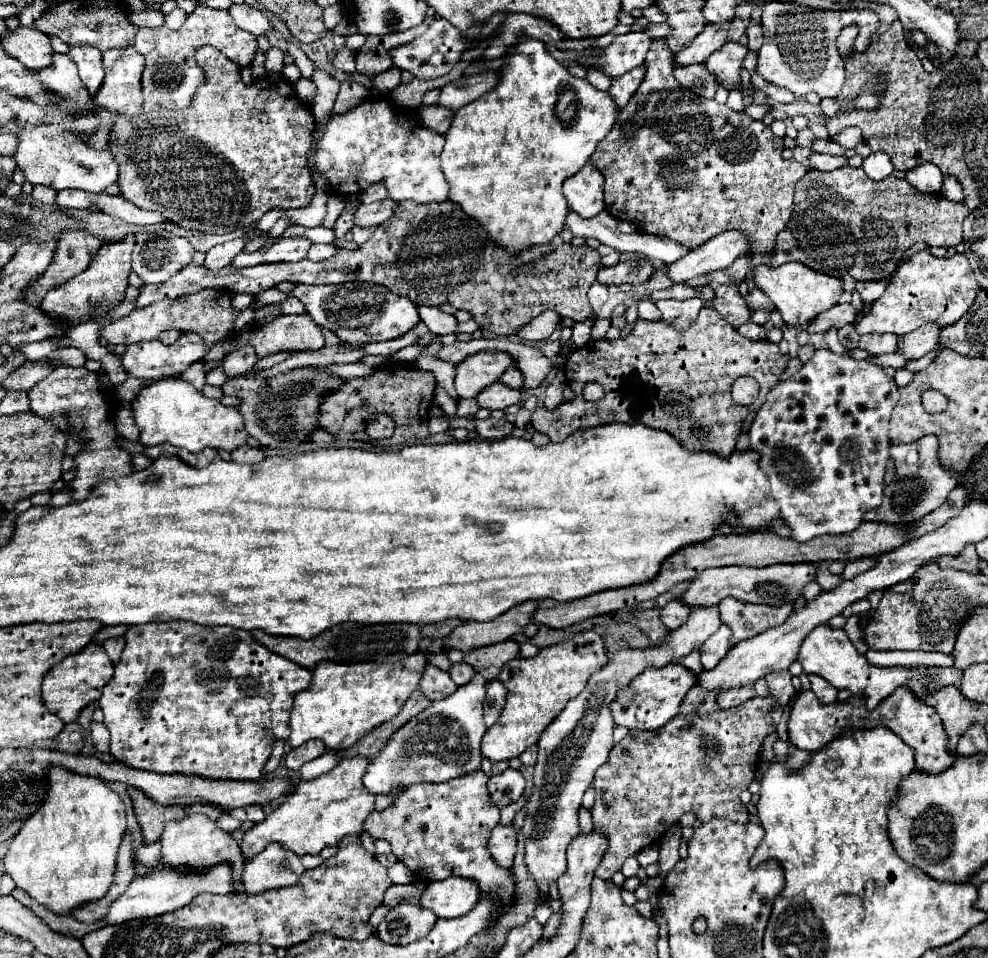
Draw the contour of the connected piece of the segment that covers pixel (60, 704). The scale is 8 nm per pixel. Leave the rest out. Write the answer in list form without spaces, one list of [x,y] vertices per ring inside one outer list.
[[[91,643],[83,651],[57,663],[43,679],[43,701],[51,713],[59,715],[65,723],[79,719],[79,713],[93,701],[101,697],[101,689],[113,677],[113,661],[107,657],[103,645]]]

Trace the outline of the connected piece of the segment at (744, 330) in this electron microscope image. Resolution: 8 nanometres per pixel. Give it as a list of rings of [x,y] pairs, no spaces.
[[[747,321],[743,323],[739,329],[737,329],[743,337],[749,337],[749,339],[765,339],[765,329],[753,321]]]

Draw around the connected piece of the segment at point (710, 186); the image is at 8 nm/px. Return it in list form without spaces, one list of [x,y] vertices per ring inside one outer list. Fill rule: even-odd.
[[[663,37],[653,39],[649,53],[647,53],[647,75],[641,83],[641,87],[637,89],[637,93],[631,97],[631,101],[621,109],[615,125],[611,127],[611,133],[597,145],[595,153],[591,155],[591,163],[603,173],[605,177],[605,205],[607,211],[621,221],[629,221],[633,223],[641,233],[651,233],[651,235],[659,235],[659,237],[669,237],[673,241],[679,241],[679,245],[687,245],[687,249],[705,243],[707,239],[715,237],[721,231],[741,231],[747,237],[755,239],[755,253],[757,255],[775,255],[775,237],[777,233],[787,225],[791,211],[793,211],[793,191],[795,191],[795,183],[807,173],[805,165],[799,161],[783,161],[781,153],[783,153],[783,139],[775,137],[771,133],[771,129],[763,123],[763,121],[755,121],[751,117],[747,117],[745,113],[737,113],[733,109],[729,109],[727,105],[719,105],[717,101],[699,97],[695,93],[691,93],[689,89],[683,89],[675,77],[673,77],[673,55],[671,49],[667,49],[667,43]]]

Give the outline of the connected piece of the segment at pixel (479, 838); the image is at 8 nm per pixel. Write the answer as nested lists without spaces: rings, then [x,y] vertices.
[[[477,771],[477,773],[465,775],[465,777],[451,779],[447,783],[411,785],[407,791],[403,791],[403,795],[399,795],[399,799],[391,807],[387,807],[385,811],[373,811],[365,819],[363,831],[369,833],[373,839],[385,839],[393,847],[395,857],[399,861],[403,861],[421,881],[435,882],[451,877],[451,875],[469,877],[469,879],[477,881],[481,895],[485,895],[487,899],[489,897],[493,899],[495,921],[491,921],[491,927],[495,927],[501,913],[515,899],[515,875],[511,873],[511,869],[503,869],[503,867],[495,865],[491,853],[487,853],[487,841],[489,841],[491,829],[495,825],[499,825],[499,821],[501,821],[499,807],[495,803],[491,803],[491,799],[489,799],[487,781],[489,781],[489,777],[483,771]]]

